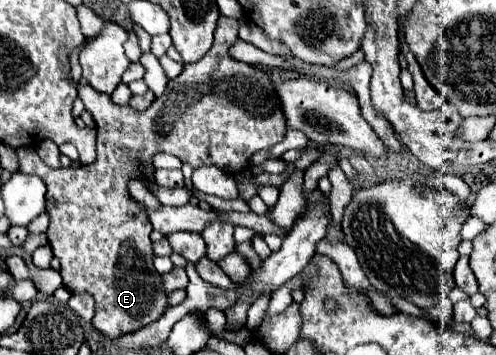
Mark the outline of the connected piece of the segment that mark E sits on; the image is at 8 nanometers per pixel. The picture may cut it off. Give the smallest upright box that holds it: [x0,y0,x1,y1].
[17,16,287,338]

